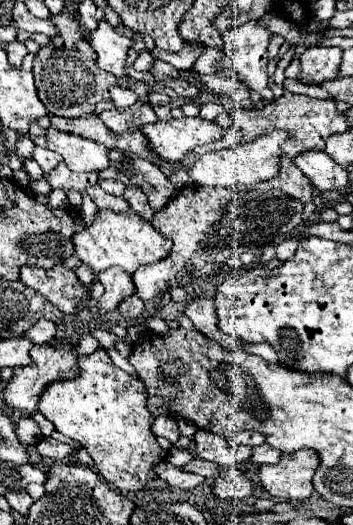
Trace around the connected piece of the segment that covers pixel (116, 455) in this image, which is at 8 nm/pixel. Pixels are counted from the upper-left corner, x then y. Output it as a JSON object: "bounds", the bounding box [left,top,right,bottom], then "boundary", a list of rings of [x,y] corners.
{"bounds":[38,347,164,491],"boundary":[[[102,347],[92,355],[78,357],[78,367],[80,371],[74,379],[46,385],[38,411],[54,423],[56,431],[78,441],[88,451],[106,483],[118,491],[140,491],[146,481],[156,477],[152,467],[164,459],[164,451],[150,431],[154,417],[146,409],[146,389],[138,377],[118,369]]]}

